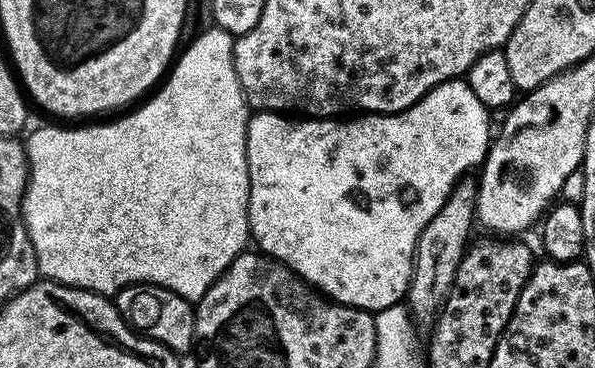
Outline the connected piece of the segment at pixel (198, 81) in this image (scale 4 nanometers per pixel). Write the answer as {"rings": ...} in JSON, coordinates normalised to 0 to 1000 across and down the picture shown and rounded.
{"rings":[[[358,73],[355,84],[341,92],[314,141],[311,139],[299,152],[279,223],[239,288],[227,296],[235,302],[222,299],[213,307],[222,313],[213,313],[195,334],[173,334],[168,345],[139,345],[146,340],[72,345],[67,356],[54,361],[52,380],[44,380],[49,495],[45,530],[39,541],[39,592],[45,598],[45,630],[55,655],[55,677],[62,688],[66,745],[74,761],[101,769],[111,780],[128,780],[131,791],[155,791],[158,802],[182,807],[198,804],[200,793],[212,780],[235,774],[276,780],[311,807],[324,829],[333,829],[345,807],[345,796],[351,796],[351,785],[358,785],[363,764],[388,728],[392,709],[398,709],[402,696],[417,679],[424,647],[418,601],[422,484],[415,424],[415,345],[422,334],[425,304],[415,285],[415,266],[410,264],[405,242],[405,220],[398,209],[395,106],[382,84]]]}

